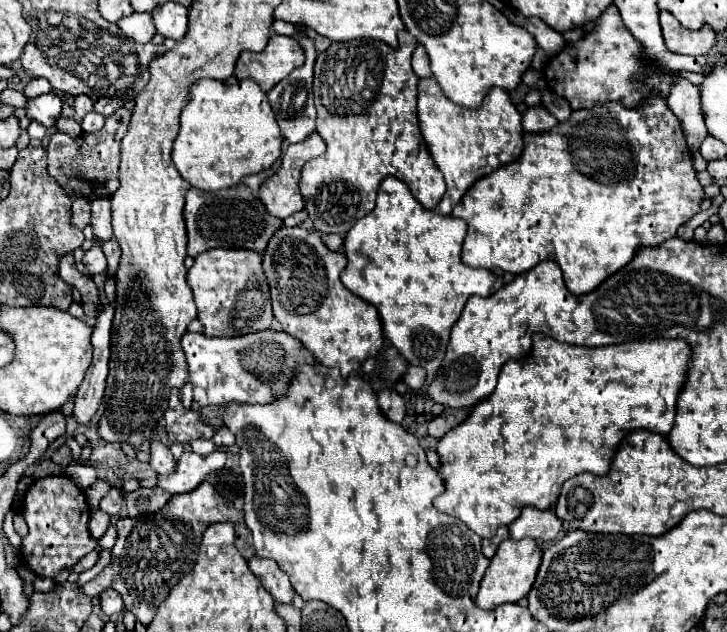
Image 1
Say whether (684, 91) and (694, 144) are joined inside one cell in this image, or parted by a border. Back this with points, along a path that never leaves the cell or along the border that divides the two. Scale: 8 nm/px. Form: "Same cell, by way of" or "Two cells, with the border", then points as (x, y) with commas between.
Same cell, by way of (691, 118)

